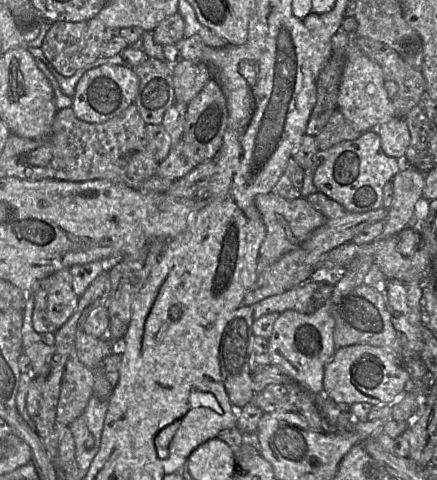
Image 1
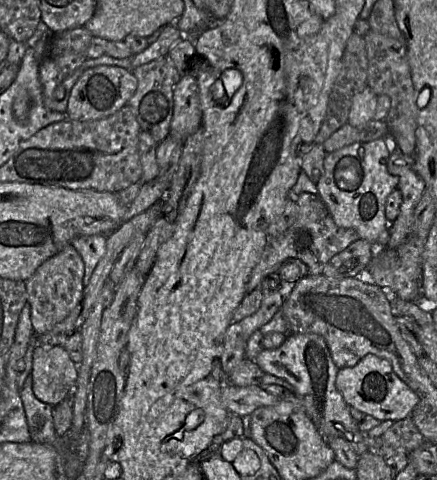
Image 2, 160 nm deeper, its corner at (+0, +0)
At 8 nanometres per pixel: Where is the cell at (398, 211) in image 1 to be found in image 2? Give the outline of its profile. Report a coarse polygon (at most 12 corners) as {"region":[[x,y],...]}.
{"region":[[287,334],[255,359],[294,387],[327,441],[369,451],[318,334]]}

